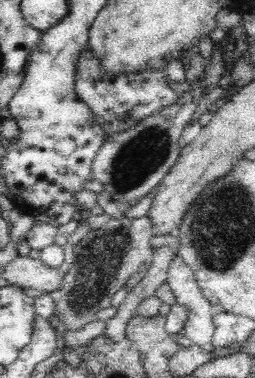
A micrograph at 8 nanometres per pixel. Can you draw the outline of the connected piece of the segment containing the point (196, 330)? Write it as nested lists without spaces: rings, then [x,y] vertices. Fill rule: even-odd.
[[[179,256],[173,258],[167,269],[167,280],[176,303],[188,308],[188,317],[183,328],[187,338],[197,344],[209,357],[217,358],[220,350],[212,344],[214,336],[213,315],[217,310],[200,291],[195,273]]]

